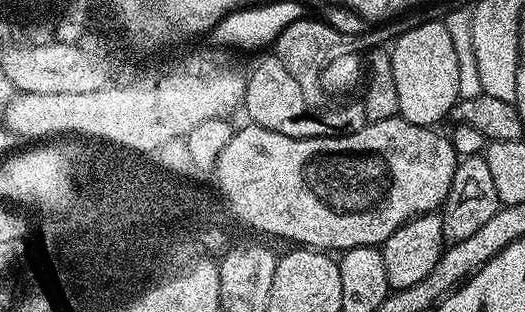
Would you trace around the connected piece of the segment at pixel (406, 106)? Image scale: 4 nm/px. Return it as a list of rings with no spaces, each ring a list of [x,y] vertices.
[[[427,18],[422,25],[395,39],[389,53],[392,78],[396,78],[396,95],[400,98],[398,115],[423,126],[438,126],[442,119],[445,121],[459,101],[460,64],[443,21]]]

